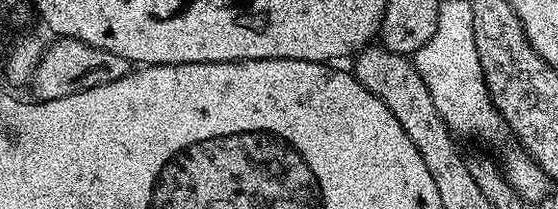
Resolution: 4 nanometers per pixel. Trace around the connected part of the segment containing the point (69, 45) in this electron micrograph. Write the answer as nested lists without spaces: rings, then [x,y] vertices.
[[[57,37],[54,42],[50,49],[48,46],[42,52],[41,61],[33,72],[31,90],[33,89],[32,96],[36,100],[63,99],[63,95],[75,95],[103,83],[113,83],[115,79],[126,77],[131,71],[131,62],[123,59],[123,55],[114,55],[111,51],[91,47],[91,43],[83,43],[70,37]]]

